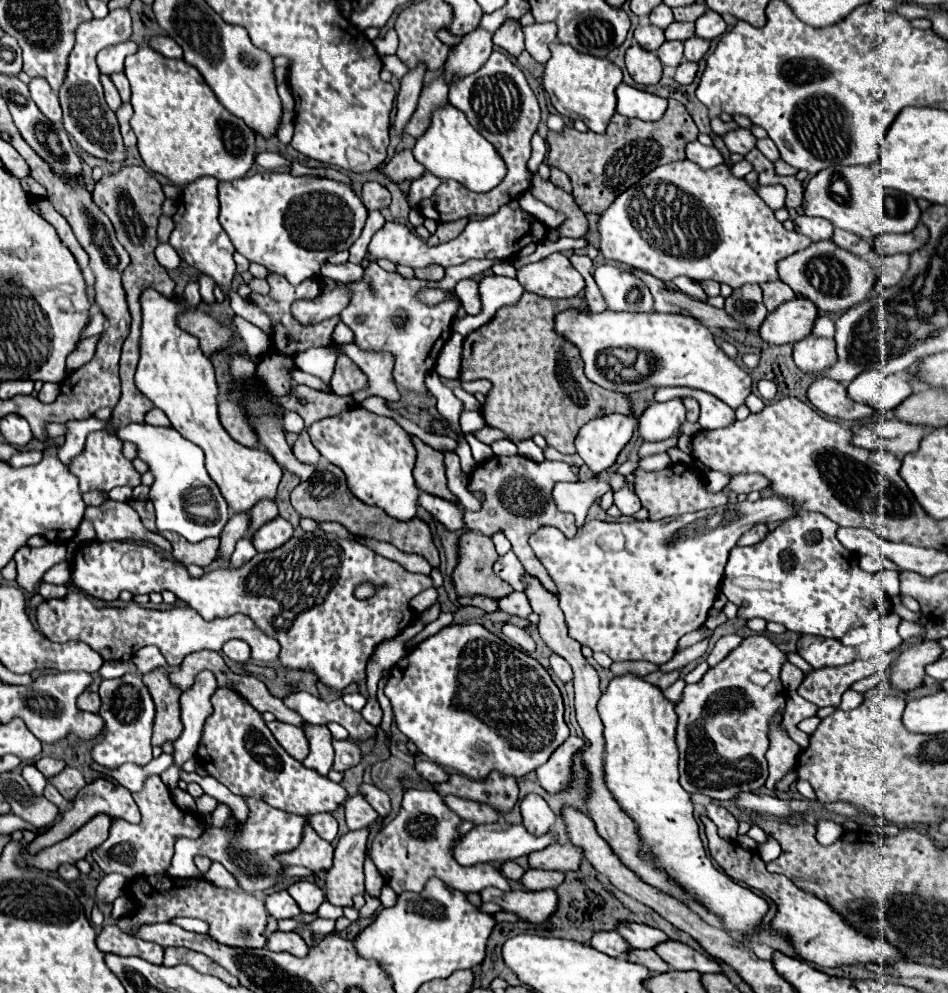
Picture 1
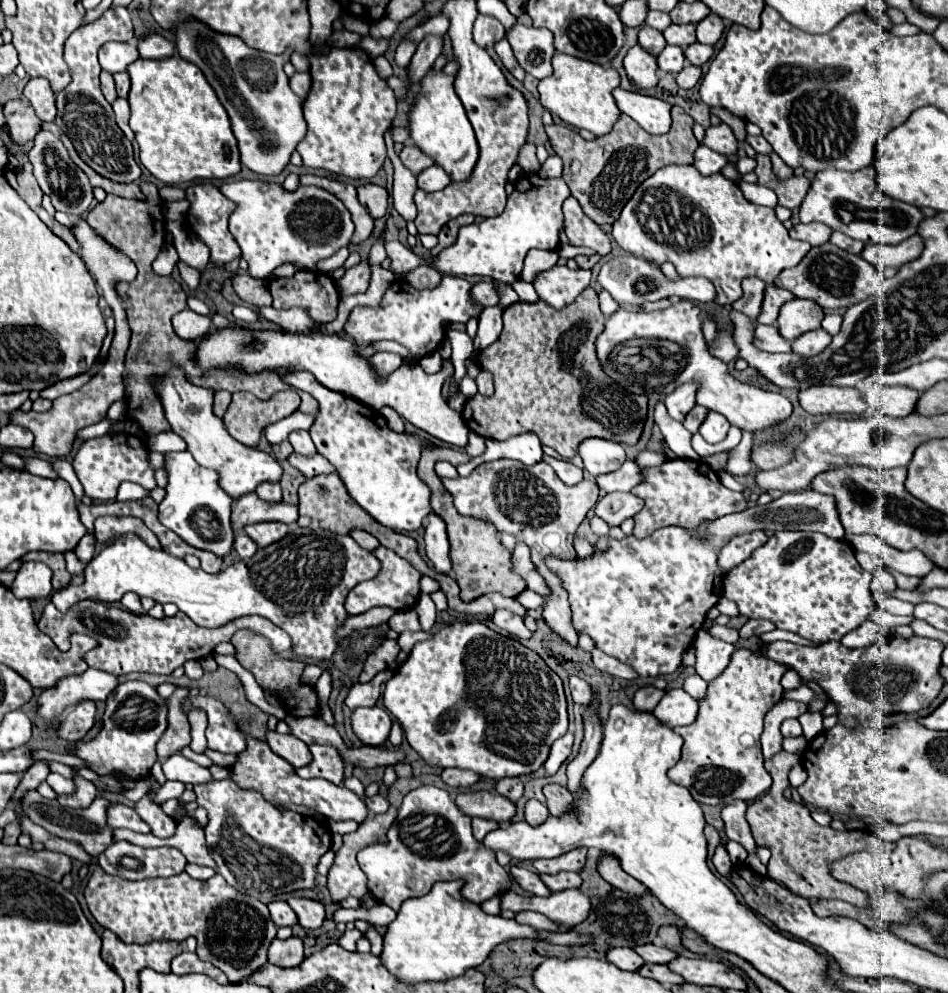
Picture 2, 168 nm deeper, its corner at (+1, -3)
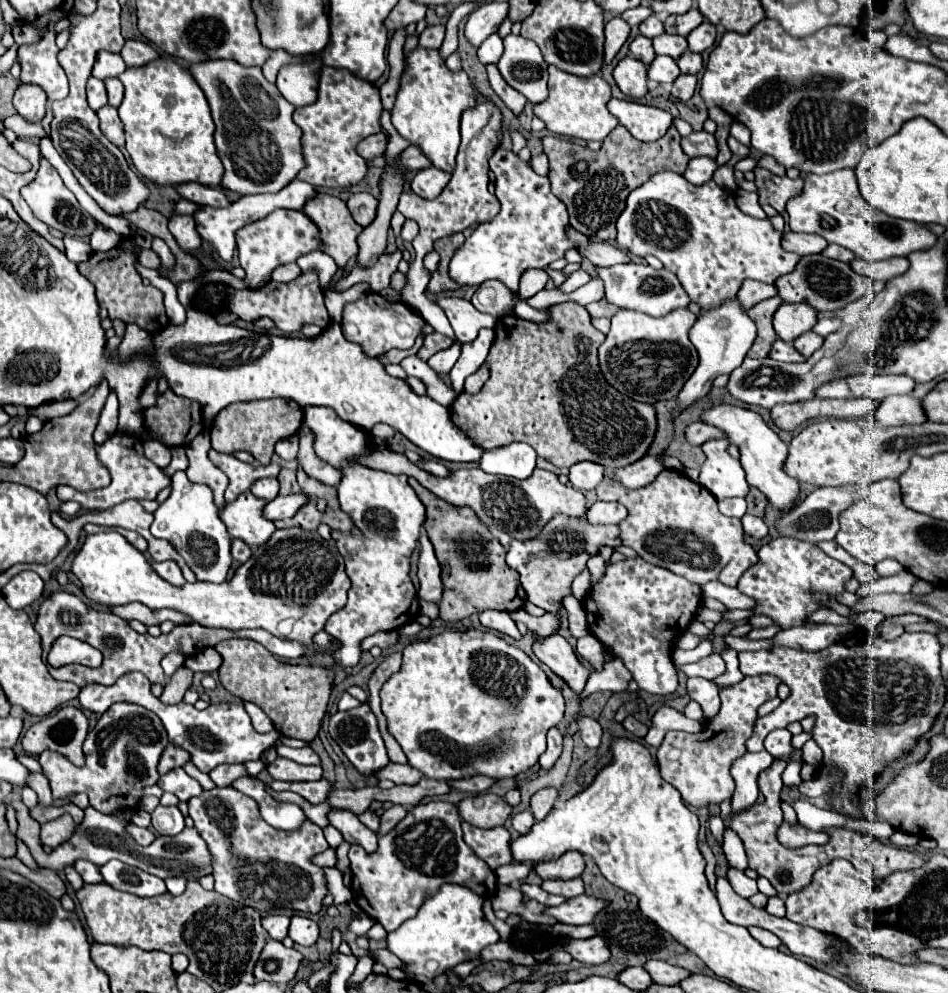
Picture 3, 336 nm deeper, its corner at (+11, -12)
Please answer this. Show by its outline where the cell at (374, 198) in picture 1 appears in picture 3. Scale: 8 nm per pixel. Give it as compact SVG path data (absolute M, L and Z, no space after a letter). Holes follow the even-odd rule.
M353 194L347 200L347 208L349 208L353 220L359 226L365 228L365 226L369 226L375 220L375 214L377 214L377 198L373 198L371 194Z

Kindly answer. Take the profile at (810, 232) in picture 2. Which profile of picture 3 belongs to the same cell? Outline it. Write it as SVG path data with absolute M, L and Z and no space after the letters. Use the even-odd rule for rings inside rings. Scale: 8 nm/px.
M787 232L787 234L783 234L781 246L783 246L783 250L795 252L799 256L807 256L807 254L823 252L825 246L827 246L827 242L821 236L815 236L815 234L795 234L795 232Z

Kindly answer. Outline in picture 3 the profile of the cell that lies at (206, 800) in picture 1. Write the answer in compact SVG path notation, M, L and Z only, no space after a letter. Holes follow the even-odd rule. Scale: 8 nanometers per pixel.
M87 808L85 810L85 820L77 826L73 838L69 842L63 842L61 846L57 846L57 852L45 854L43 858L35 858L39 866L49 868L49 870L63 870L67 864L73 864L75 860L87 858L93 864L101 866L107 864L109 860L121 860L129 866L141 868L157 878L171 878L171 876L185 876L187 880L195 880L195 878L203 878L207 874L213 874L213 856L205 844L205 840L201 840L199 832L195 828L185 828L183 832L179 832L177 836L159 836L155 838L155 842L151 846L139 846L129 832L125 832L127 828L127 820L121 818L113 818L107 814L97 812L95 808Z

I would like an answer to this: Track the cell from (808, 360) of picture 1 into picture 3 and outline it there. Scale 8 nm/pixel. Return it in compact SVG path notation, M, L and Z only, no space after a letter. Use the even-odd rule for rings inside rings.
M805 332L805 334L801 334L795 342L793 342L793 346L805 356L805 358L809 358L815 350L819 350L821 348L821 344L823 344L823 336L817 336L815 332Z

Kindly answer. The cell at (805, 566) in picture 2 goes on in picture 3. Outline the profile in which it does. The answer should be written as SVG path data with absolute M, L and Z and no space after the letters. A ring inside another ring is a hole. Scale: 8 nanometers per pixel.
M777 538L761 546L759 562L741 576L737 590L757 600L757 608L753 610L755 614L767 614L775 620L775 624L793 628L807 624L805 618L813 610L821 608L821 600L833 600L833 594L843 592L843 584L851 576L853 572L849 566L829 558L817 546L795 538ZM811 588L815 594L809 594Z

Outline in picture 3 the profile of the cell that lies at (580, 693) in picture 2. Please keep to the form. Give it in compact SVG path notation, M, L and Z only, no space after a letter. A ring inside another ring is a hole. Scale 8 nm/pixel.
M577 718L577 726L579 726L579 732L581 732L581 738L583 742L589 746L589 748L599 748L601 744L601 726L597 720L593 718Z

